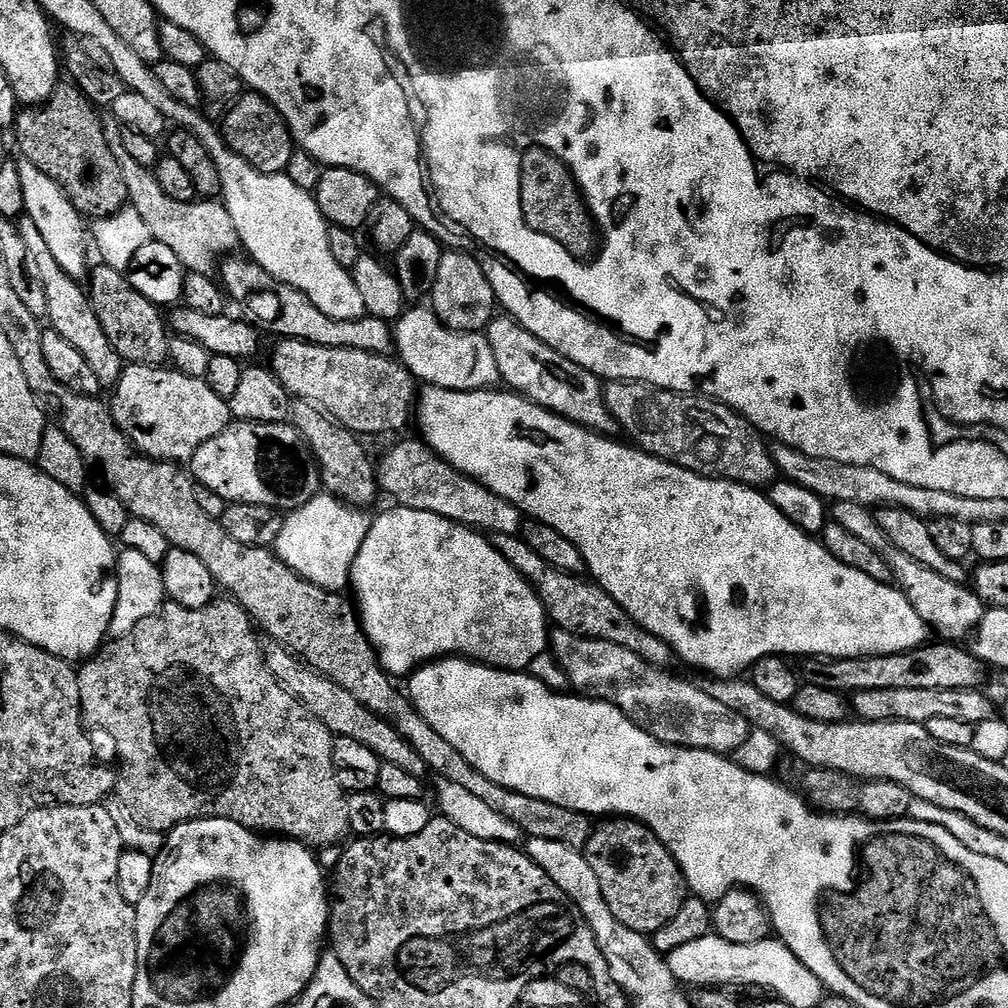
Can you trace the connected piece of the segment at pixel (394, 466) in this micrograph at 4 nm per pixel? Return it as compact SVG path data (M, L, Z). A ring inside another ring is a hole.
M423 439L404 440L396 444L381 460L378 460L378 479L383 495L393 496L395 503L402 508L413 508L430 514L438 514L466 528L474 528L484 534L517 535L522 528L522 514L506 498L494 494L485 484L479 484L465 472L459 472L454 466L447 464L437 452L433 452Z

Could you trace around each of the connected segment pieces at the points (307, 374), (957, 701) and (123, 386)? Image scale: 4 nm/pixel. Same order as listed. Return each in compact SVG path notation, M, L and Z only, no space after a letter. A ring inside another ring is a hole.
M287 338L281 339L277 344L280 345L272 352L270 367L274 375L278 378L278 382L282 382L282 386L287 390L288 395L298 400L304 400L308 404L313 404L315 408L321 408L321 410L324 411L327 416L332 417L337 424L341 424L344 428L355 432L357 436L367 438L367 436L380 436L383 432L400 432L407 426L408 419L410 419L411 416L413 419L414 405L418 400L418 381L416 377L412 375L412 371L410 371L405 364L400 363L399 359L393 358L391 355L378 356L360 350L342 350L341 348L314 346L313 344L302 342L301 340L290 340Z
M862 690L850 700L850 708L864 722L914 722L928 725L930 718L951 718L967 724L981 724L997 715L987 691L974 690Z
M137 364L127 365L122 374L122 378L118 382L116 388L111 389L110 407L112 409L112 417L118 427L124 432L125 438L131 442L133 449L141 456L151 456L154 460L162 460L165 462L188 462L191 461L192 455L198 450L198 446L202 446L202 442L210 442L210 438L214 438L218 434L222 434L233 423L232 411L228 409L228 402L222 398L218 398L218 394L214 394L214 390L210 390L210 386L204 380L198 378L186 378L186 374L177 372L171 367L151 368L150 366L138 366Z

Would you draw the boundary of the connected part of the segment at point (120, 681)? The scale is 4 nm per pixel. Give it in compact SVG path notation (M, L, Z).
M220 598L207 604L202 610L190 610L166 602L150 618L138 622L130 634L117 640L109 639L94 656L79 665L78 690L80 691L80 714L85 725L101 728L116 743L116 752L124 765L118 768L115 791L120 792L120 800L125 804L127 815L138 826L146 830L165 834L191 820L233 820L243 828L249 828L257 834L267 834L272 838L297 840L313 850L323 850L339 845L343 836L349 835L346 818L347 795L342 786L338 786L338 774L334 774L333 735L329 728L322 726L298 698L290 698L282 686L266 670L264 655L260 650L262 640L254 627L252 617L240 604L231 598Z

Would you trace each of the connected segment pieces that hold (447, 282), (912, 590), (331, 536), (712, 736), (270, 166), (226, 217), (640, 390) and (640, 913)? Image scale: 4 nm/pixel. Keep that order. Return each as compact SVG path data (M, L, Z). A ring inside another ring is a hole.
M455 250L445 251L442 262L438 262L438 278L434 278L430 307L432 313L455 332L483 333L498 315L498 301L490 278L486 278L486 270L482 270L470 254Z
M858 502L833 503L830 508L830 520L831 523L850 530L850 534L866 542L866 546L870 546L872 550L884 553L900 591L904 593L910 606L914 606L918 618L922 618L922 622L927 624L935 635L936 632L940 635L937 637L948 642L960 642L967 632L972 634L979 629L986 605L976 597L975 591L968 584L950 582L950 578L942 578L942 574L934 574L934 570L926 570L926 566L911 560L907 554L902 554L902 550L891 547L886 534L882 534L878 526L873 509L858 506Z
M318 494L310 498L306 506L284 516L274 551L283 564L302 578L314 582L314 586L327 592L343 593L349 587L356 555L358 550L362 550L362 542L366 542L366 534L372 525L368 515L363 508L343 504L337 496Z
M556 630L550 636L550 651L566 674L569 685L579 695L614 705L658 742L733 754L747 740L750 726L746 718L734 710L726 710L726 706L710 698L703 687L696 685L695 688L690 681L671 676L671 671L650 666L650 662L638 658L638 654L630 650L622 650L622 646L614 646L614 642L591 640Z
M251 90L245 91L222 118L222 135L228 148L234 150L234 154L246 158L254 170L262 174L287 173L294 151L292 131L288 129L288 123L280 111L265 96L259 96Z
M115 122L104 125L106 142L110 146L110 154L118 158L118 166L122 166L122 178L126 178L126 190L131 207L142 214L142 222L150 230L153 240L162 242L162 246L170 246L174 254L178 254L178 262L188 272L211 273L217 267L219 258L227 257L235 248L241 247L238 234L232 225L232 219L223 203L212 198L200 198L191 204L174 202L174 198L166 198L162 194L162 186L158 186L155 175L149 169L138 166L130 154L126 154L126 146L122 146L122 128Z
M613 380L604 384L604 405L616 419L619 431L624 431L629 436L627 439L641 452L648 452L699 476L708 476L711 480L730 480L733 484L744 484L757 490L767 489L778 479L769 441L757 432L749 420L743 420L738 413L719 404L717 400L695 394L670 392L667 388L641 386L634 380Z
M608 818L597 823L582 851L598 877L598 886L602 886L606 906L630 930L645 934L662 930L682 910L690 895L688 883L670 850L639 820Z

